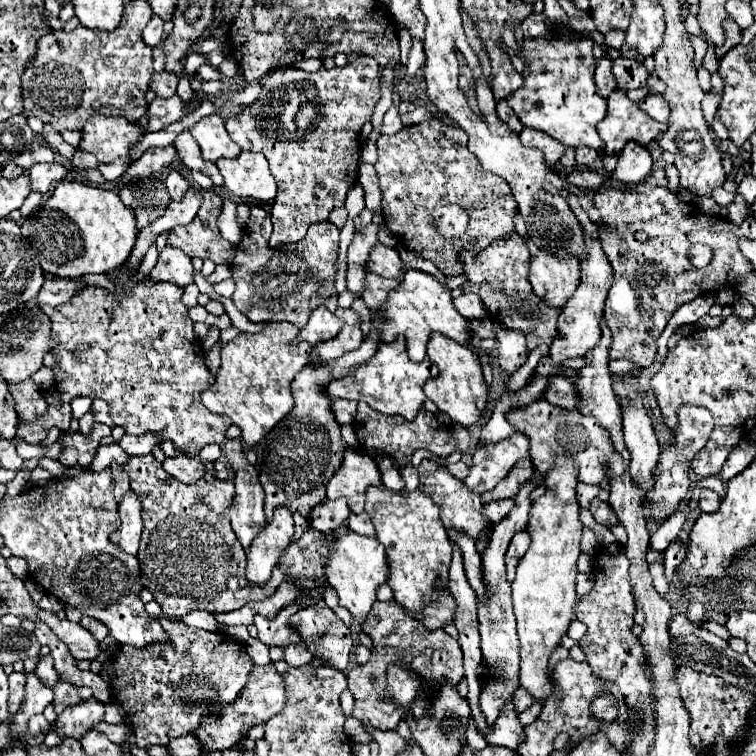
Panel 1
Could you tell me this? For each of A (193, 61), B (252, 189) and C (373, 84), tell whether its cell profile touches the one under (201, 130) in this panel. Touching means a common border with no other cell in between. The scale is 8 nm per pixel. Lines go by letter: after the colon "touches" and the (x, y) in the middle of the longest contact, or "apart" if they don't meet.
A: apart
B: touches (228, 158)
C: touches (230, 137)

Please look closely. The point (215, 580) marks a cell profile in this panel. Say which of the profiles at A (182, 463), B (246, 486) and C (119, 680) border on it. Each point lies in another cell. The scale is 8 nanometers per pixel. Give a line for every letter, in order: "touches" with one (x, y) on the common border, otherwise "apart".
A: touches (178, 479)
B: touches (229, 518)
C: touches (170, 617)

